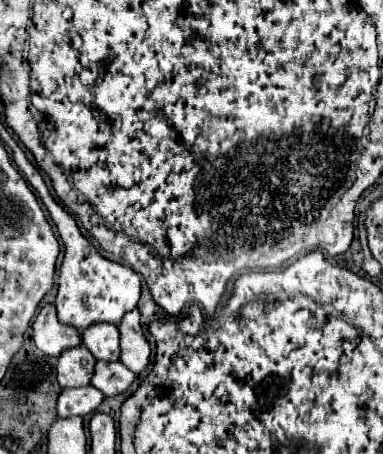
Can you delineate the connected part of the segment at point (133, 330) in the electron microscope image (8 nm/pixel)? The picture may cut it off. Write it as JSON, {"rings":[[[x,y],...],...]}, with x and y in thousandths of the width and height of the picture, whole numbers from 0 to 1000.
{"rings":[[[347,681],[326,689],[321,707],[311,711],[311,733],[316,733],[316,795],[326,800],[332,813],[342,813],[352,826],[368,826],[394,786],[394,760],[368,725],[363,711],[363,681]]]}

